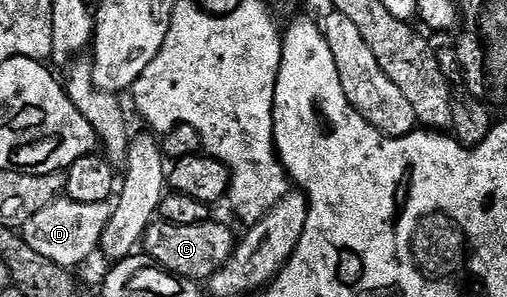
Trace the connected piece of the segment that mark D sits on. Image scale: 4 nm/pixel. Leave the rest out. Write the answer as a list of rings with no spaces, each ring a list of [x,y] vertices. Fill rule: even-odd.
[[[59,198],[30,218],[20,230],[20,235],[36,254],[56,262],[61,268],[72,270],[97,251],[112,212],[113,207],[108,202],[78,203],[75,200]]]

